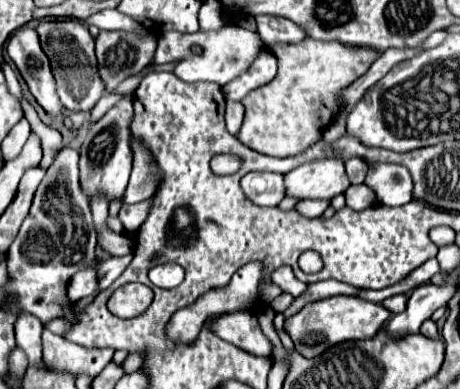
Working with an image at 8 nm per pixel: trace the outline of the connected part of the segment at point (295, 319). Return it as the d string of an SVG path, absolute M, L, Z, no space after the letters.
M339 295L339 297L329 297L317 303L307 303L297 315L285 319L285 331L291 337L295 349L307 357L313 359L317 355L321 355L327 347L337 345L341 341L357 341L357 339L371 339L381 327L383 323L389 319L389 311L385 311L385 307L381 307L381 303L371 303L371 301L363 301L357 297L347 297L347 295Z

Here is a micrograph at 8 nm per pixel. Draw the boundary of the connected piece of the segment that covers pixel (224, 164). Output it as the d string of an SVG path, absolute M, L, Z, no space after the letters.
M220 154L213 157L210 167L217 175L229 175L236 173L242 165L241 158L231 154Z

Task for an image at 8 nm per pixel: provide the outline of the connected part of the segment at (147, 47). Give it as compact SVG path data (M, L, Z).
M101 31L97 35L95 53L99 59L99 75L105 81L107 91L149 65L155 47L157 39L153 35Z

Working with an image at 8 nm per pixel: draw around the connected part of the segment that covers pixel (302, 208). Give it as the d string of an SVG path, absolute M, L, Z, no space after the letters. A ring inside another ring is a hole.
M299 201L293 209L299 215L305 215L305 217L313 219L313 217L319 217L327 207L329 207L329 201Z

